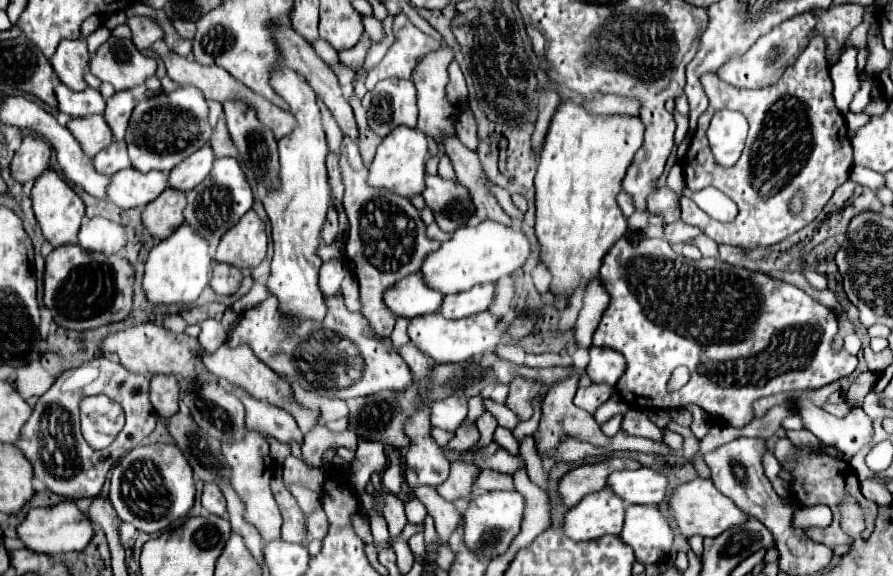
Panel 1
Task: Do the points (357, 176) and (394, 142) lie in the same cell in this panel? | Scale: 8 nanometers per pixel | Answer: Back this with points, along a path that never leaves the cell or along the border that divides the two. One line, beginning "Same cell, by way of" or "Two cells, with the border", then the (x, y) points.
Two cells, with the border (370, 166), (370, 173), (368, 178), (369, 185), (378, 188), (390, 189), (391, 191), (393, 191), (393, 193), (398, 193), (402, 196), (410, 198)

